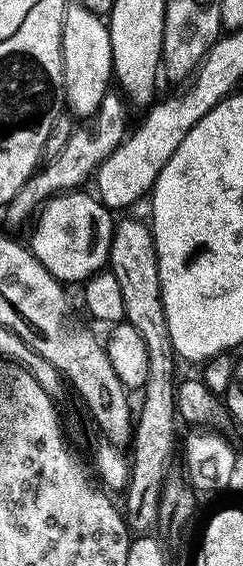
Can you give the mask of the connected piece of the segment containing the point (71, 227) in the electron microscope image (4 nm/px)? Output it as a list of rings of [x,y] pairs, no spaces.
[[[81,193],[54,194],[37,211],[32,223],[33,235],[27,239],[27,245],[39,264],[43,264],[43,268],[47,268],[47,272],[51,272],[51,276],[55,276],[62,284],[83,284],[92,274],[106,269],[111,252],[114,215],[109,207],[101,203],[100,198],[92,193]]]

